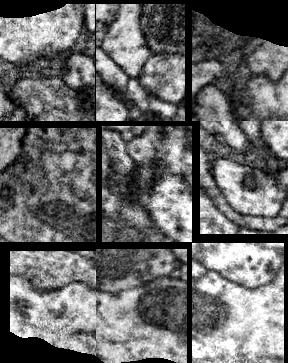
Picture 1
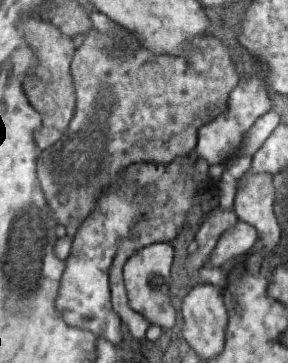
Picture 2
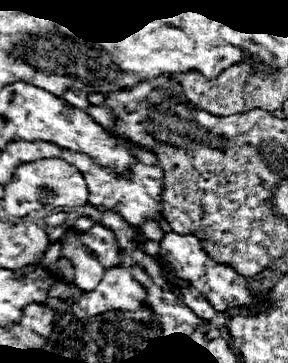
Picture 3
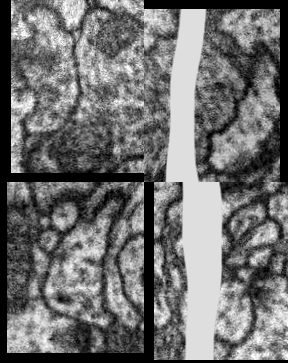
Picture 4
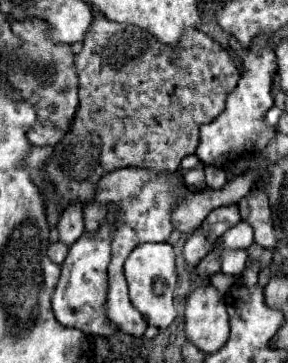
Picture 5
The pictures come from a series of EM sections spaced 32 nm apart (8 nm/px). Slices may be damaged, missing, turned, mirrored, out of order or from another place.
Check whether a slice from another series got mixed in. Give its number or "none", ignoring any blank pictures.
none

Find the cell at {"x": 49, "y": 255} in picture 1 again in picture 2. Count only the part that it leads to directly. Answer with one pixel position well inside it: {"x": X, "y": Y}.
{"x": 50, "y": 89}

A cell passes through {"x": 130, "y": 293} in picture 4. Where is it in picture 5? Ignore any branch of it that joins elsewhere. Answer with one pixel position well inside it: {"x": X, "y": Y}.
{"x": 150, "y": 271}

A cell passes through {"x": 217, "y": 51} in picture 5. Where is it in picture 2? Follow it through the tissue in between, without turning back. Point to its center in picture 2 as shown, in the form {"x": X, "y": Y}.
{"x": 115, "y": 125}

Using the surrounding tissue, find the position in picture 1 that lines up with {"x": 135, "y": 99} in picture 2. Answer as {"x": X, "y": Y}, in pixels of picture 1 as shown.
{"x": 60, "y": 184}

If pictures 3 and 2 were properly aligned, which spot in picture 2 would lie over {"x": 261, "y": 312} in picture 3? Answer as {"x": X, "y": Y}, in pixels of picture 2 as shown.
{"x": 271, "y": 62}

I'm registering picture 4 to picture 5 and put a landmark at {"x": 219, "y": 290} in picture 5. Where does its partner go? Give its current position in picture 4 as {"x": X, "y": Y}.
{"x": 244, "y": 282}

